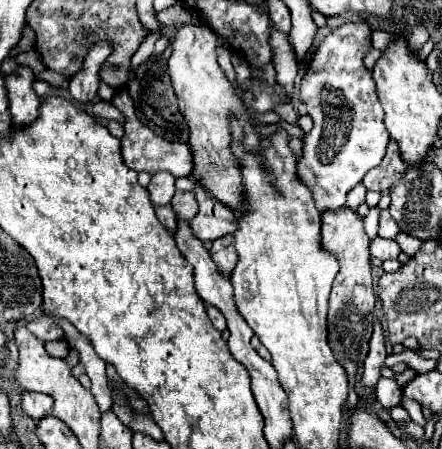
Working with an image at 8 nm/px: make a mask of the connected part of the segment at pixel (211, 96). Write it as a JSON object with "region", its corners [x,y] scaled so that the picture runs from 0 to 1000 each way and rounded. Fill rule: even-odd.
{"region":[[[414,53],[396,71],[396,89],[387,94],[391,120],[382,125],[382,169],[405,218],[405,245],[428,276],[428,325],[441,347],[437,388],[473,419],[473,428],[509,450],[523,468],[536,472],[545,463],[545,383],[532,347],[523,343],[523,298],[518,298],[518,258],[532,254],[554,285],[554,330],[581,334],[581,294],[563,281],[563,258],[550,245],[541,214],[532,209],[523,183],[505,165],[491,143],[486,120],[486,80],[468,71],[459,58]]]}

